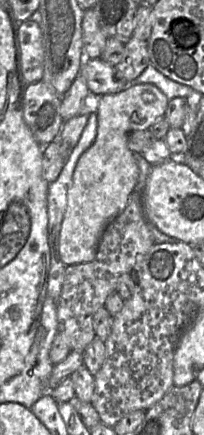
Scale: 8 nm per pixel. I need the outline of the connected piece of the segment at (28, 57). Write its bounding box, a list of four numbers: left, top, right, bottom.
[17,19,45,86]

